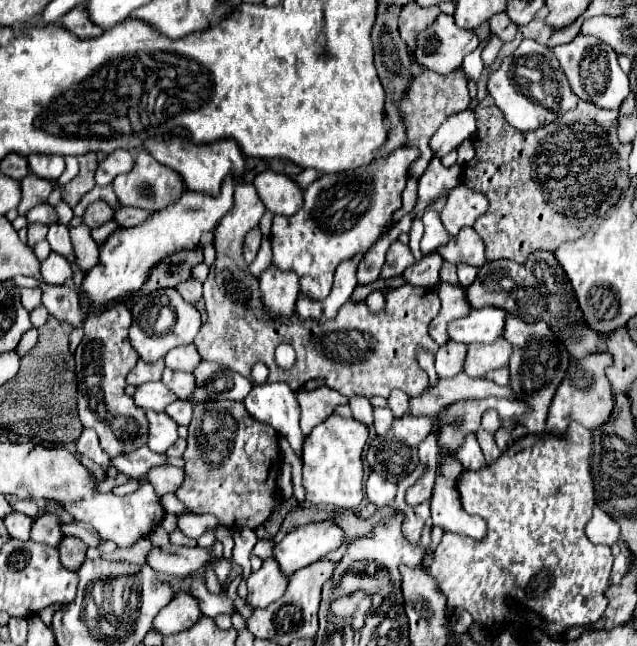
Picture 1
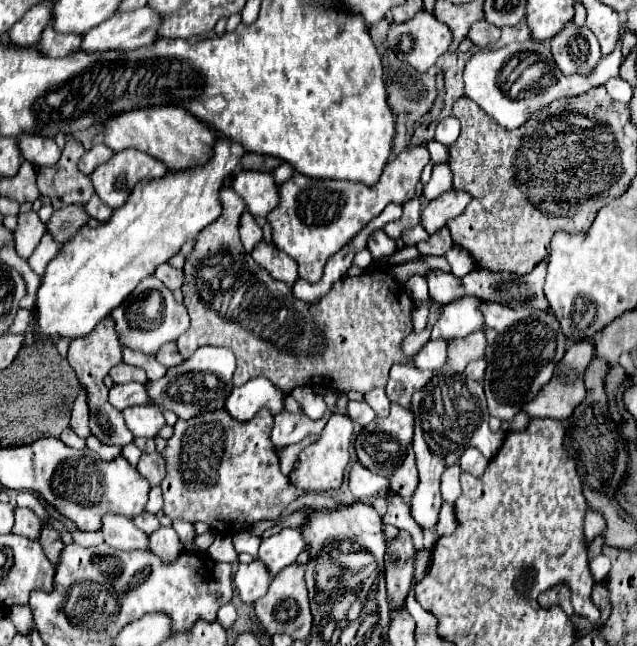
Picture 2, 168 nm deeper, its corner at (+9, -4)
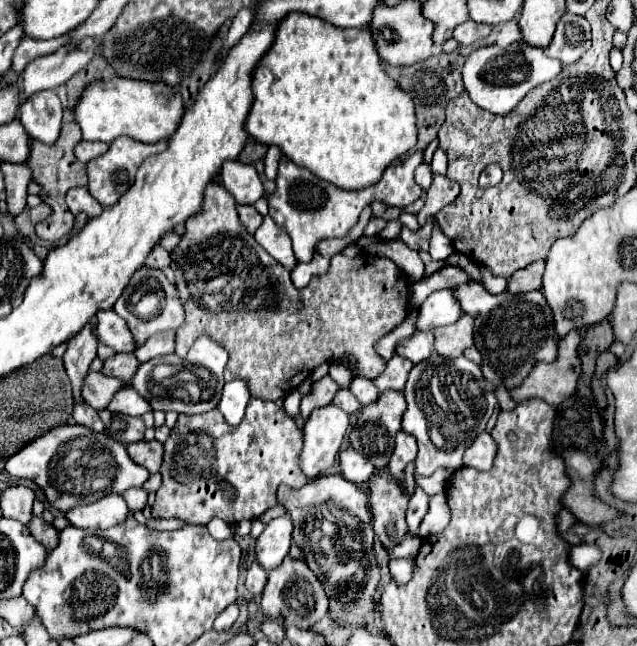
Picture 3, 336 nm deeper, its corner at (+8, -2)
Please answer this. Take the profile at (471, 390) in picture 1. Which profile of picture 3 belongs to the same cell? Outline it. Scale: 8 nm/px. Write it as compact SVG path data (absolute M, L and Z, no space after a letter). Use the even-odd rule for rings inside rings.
M395 355L393 359L387 361L387 369L383 371L383 375L379 375L375 379L375 385L379 387L379 391L387 391L387 389L393 389L393 391L403 391L405 389L405 383L409 379L409 373L411 373L413 365L411 361Z

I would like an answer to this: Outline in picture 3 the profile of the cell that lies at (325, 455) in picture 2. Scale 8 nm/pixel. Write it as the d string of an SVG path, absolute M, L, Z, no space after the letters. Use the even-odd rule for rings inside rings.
M335 405L315 409L305 423L305 441L299 453L303 475L315 479L333 467L343 437L349 427L349 415Z

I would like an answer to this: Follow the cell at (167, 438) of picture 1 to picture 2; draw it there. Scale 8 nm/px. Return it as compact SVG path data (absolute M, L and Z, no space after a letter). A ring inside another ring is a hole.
M128 407L122 411L128 429L136 437L156 437L158 429L164 425L162 409L160 407Z

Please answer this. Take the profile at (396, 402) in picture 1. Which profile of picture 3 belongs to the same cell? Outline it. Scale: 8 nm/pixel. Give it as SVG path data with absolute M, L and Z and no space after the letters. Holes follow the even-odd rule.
M353 377L351 393L361 401L361 405L373 403L373 399L377 399L381 395L381 391L375 387L375 383L365 377Z

